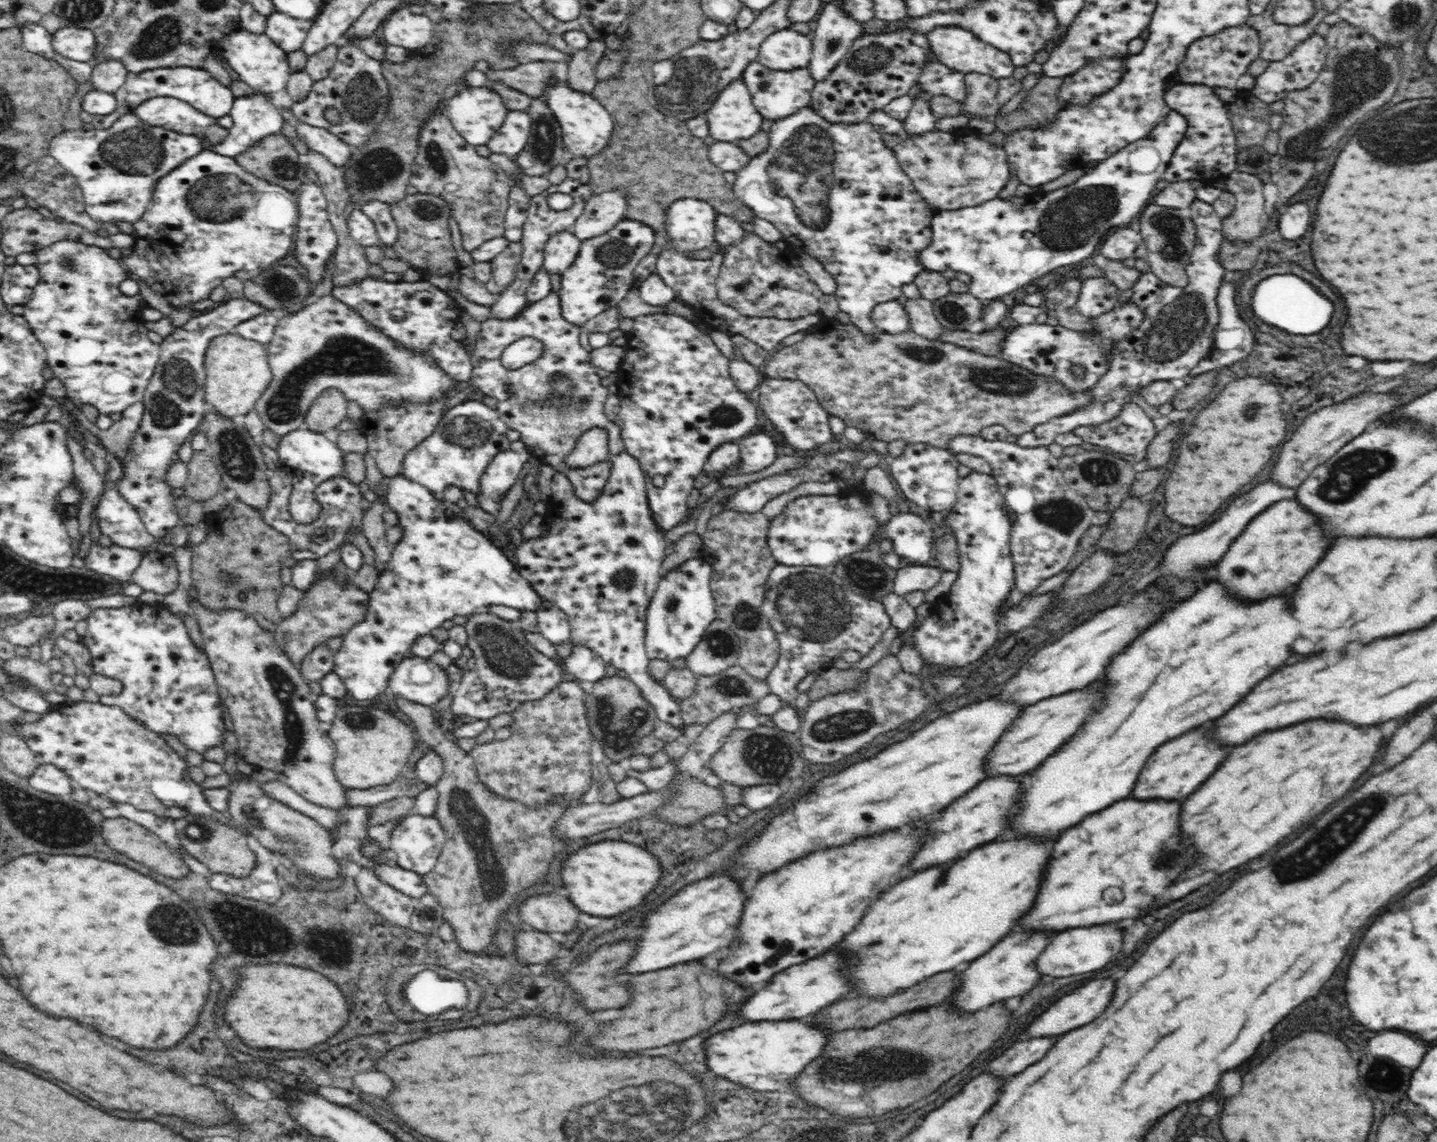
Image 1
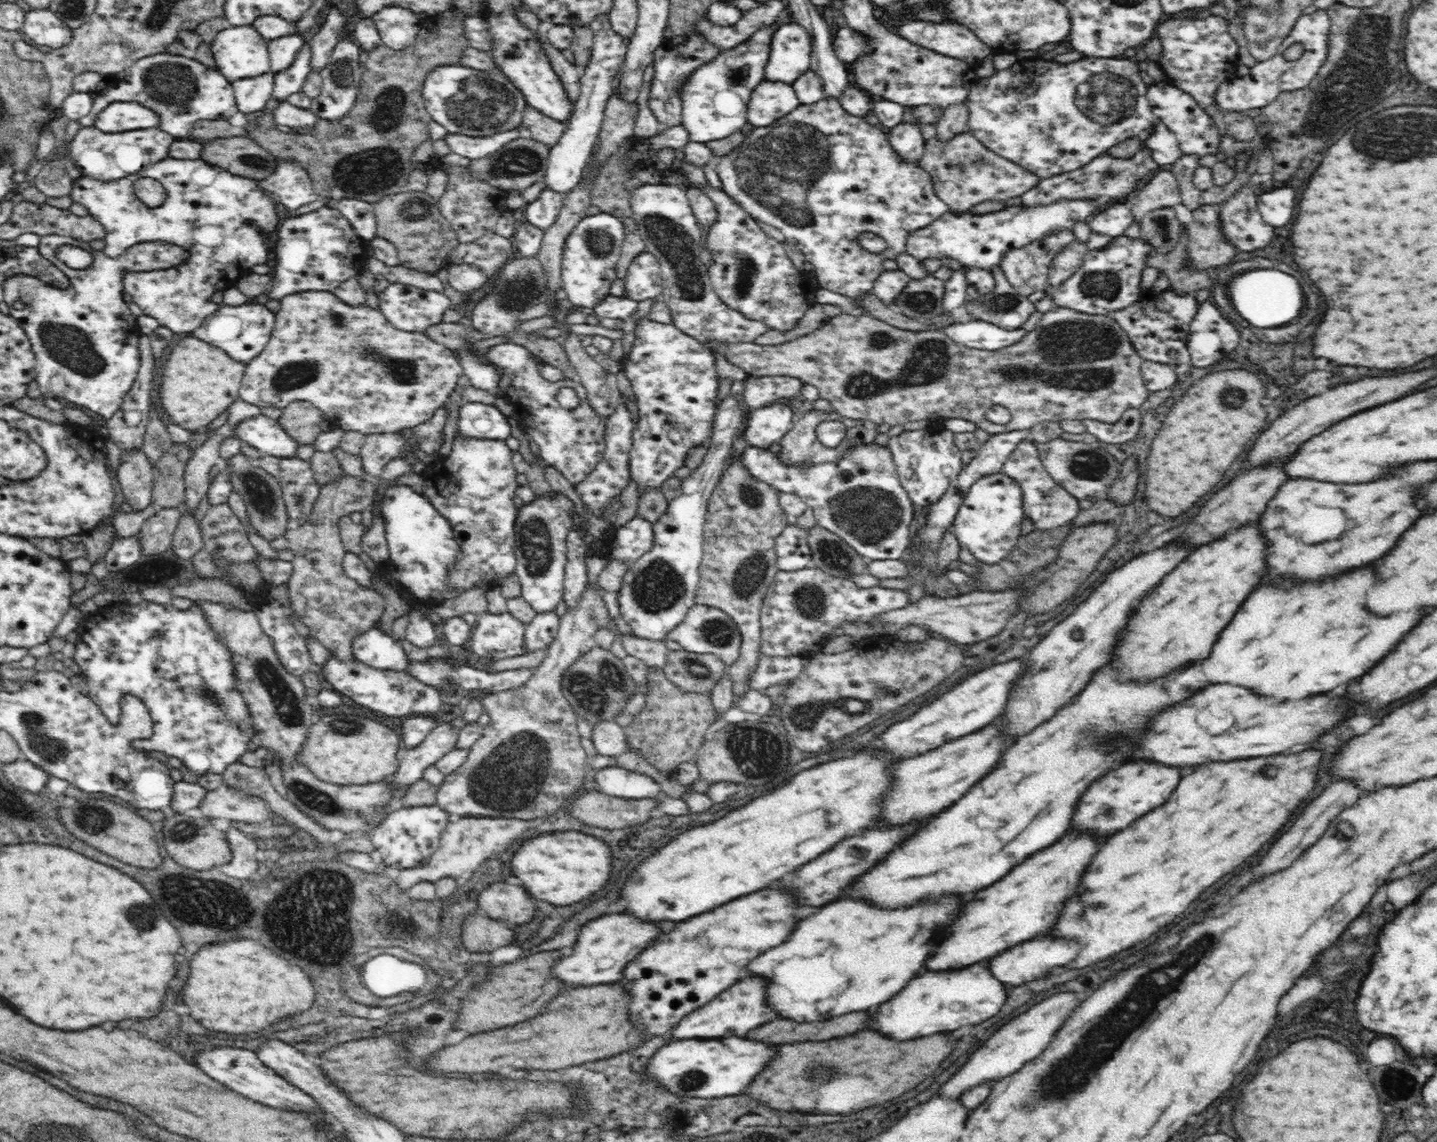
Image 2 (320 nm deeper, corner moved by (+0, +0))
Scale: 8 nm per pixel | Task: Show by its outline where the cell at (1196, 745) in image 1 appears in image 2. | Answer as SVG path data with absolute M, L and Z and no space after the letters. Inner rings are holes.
M1152 762L1122 764L1118 772L1110 772L1106 780L1098 780L1098 784L1086 792L1086 804L1082 804L1082 812L1078 812L1078 820L1074 820L1074 824L1082 824L1082 828L1098 828L1098 832L1122 830L1164 804L1178 786L1178 780L1180 768L1168 768Z

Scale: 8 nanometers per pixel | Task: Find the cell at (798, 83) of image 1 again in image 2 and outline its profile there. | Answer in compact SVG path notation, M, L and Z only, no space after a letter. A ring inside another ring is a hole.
M764 80L752 92L750 108L748 108L748 122L752 126L768 126L774 120L790 114L798 106L800 102L790 84Z

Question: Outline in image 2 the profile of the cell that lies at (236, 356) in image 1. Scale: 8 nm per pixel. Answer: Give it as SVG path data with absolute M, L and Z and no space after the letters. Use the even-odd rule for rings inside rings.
M189 336L176 342L170 354L166 355L168 358L162 366L158 397L160 412L167 422L196 432L208 426L239 398L238 388L241 388L246 365L231 360L224 350Z

